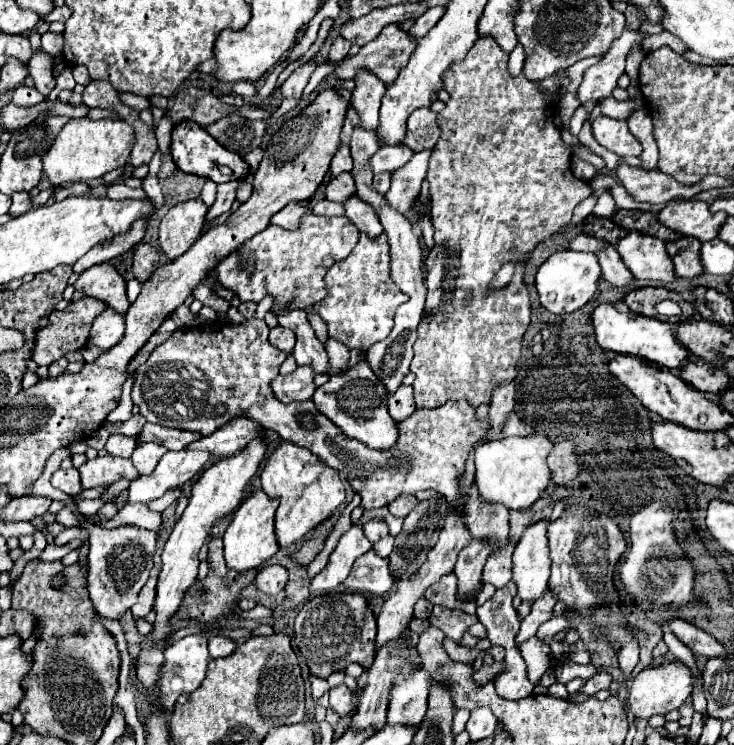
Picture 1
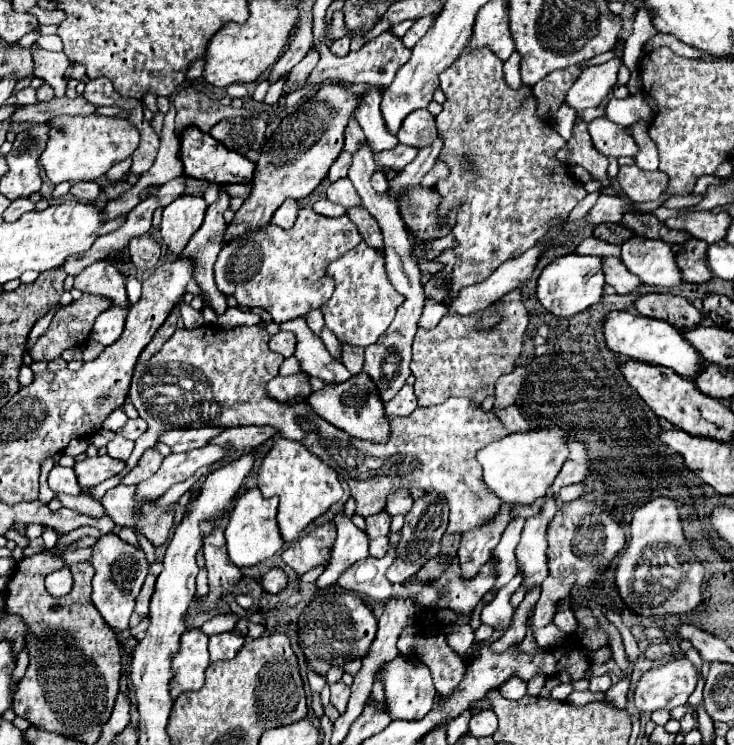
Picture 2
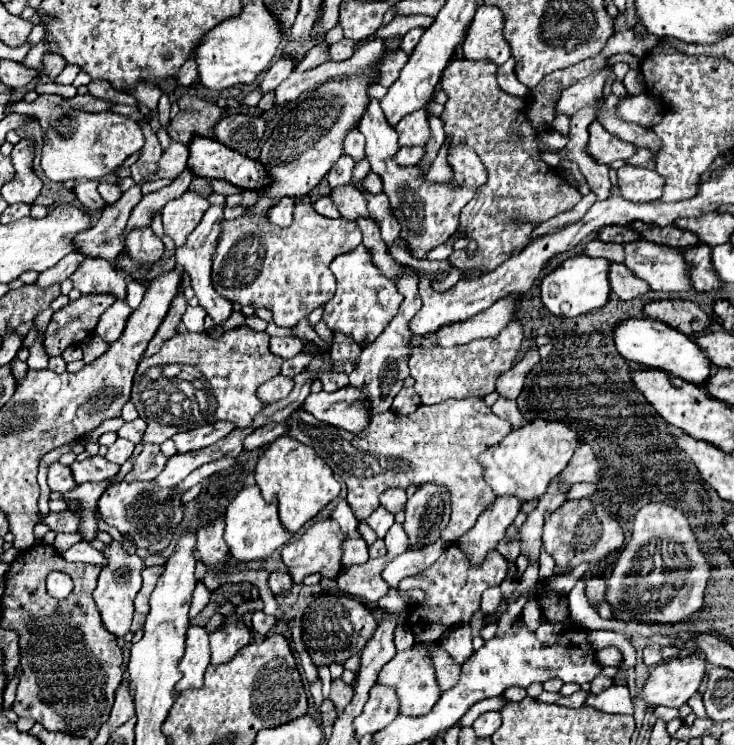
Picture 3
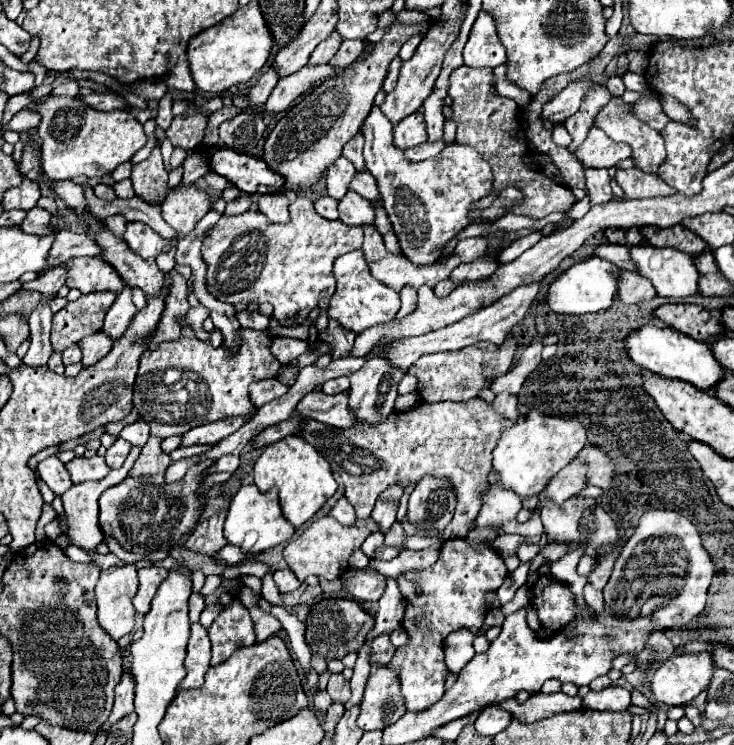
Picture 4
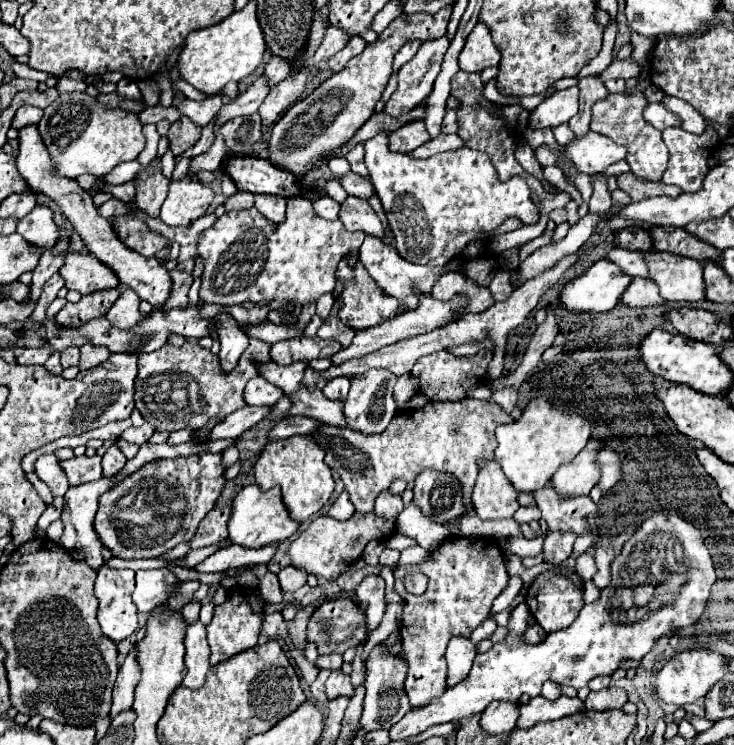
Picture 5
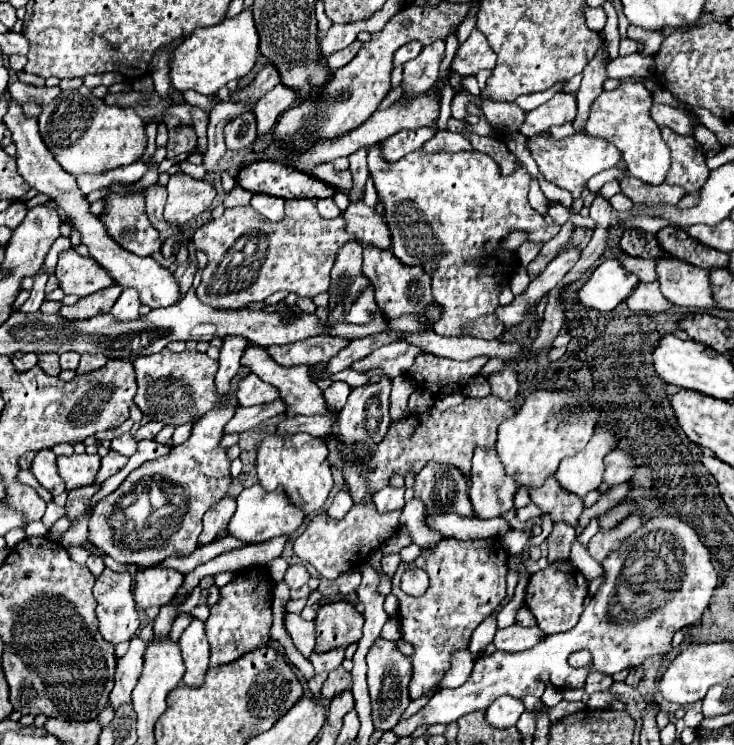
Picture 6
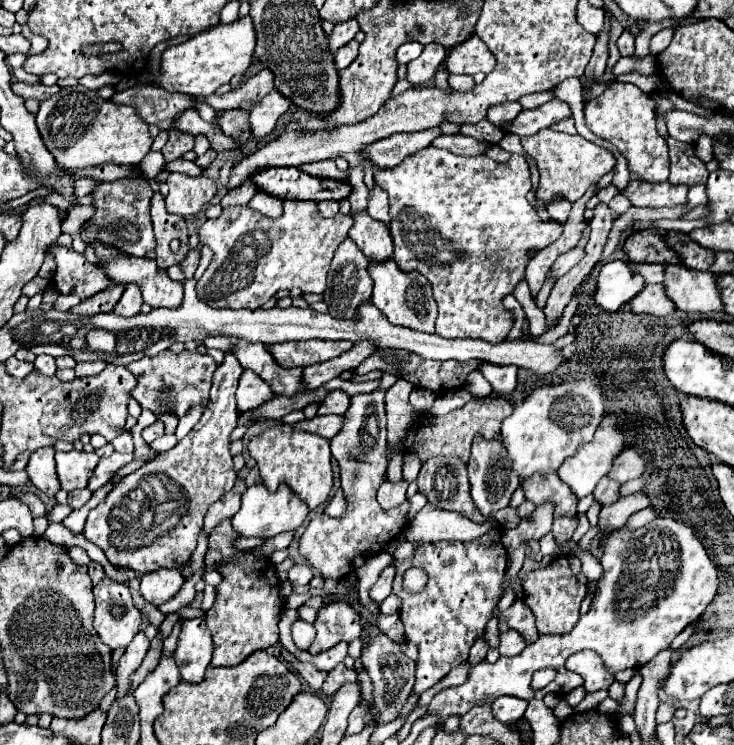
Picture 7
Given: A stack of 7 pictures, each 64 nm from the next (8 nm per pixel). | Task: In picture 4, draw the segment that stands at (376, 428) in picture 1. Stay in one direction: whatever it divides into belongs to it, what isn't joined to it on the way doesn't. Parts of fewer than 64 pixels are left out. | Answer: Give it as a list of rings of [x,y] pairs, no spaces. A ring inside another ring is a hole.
[[[310,392],[300,400],[296,410],[300,412],[300,416],[320,420],[334,428],[352,428],[354,424],[358,424],[356,416],[352,416],[352,410],[348,408],[348,392],[340,392],[336,396]]]

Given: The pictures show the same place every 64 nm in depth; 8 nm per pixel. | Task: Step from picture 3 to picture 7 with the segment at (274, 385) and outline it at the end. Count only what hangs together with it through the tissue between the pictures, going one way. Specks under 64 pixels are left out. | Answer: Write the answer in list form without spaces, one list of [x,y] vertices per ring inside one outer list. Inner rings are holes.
[[[244,370],[238,382],[238,390],[236,390],[236,400],[238,400],[238,410],[252,410],[260,404],[264,404],[264,400],[270,400],[274,396],[272,388],[260,378],[256,376],[252,370]]]

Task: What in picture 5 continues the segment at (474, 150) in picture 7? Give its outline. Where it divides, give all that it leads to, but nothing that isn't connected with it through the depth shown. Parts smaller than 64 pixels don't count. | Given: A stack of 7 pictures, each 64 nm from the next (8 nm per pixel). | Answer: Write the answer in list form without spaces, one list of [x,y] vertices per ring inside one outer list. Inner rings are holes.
[[[440,134],[438,138],[434,140],[428,140],[426,144],[422,144],[420,148],[416,148],[416,152],[412,152],[410,156],[416,156],[416,158],[430,158],[434,154],[440,154],[440,152],[446,152],[446,150],[456,150],[464,146],[464,142],[456,136],[456,134]]]

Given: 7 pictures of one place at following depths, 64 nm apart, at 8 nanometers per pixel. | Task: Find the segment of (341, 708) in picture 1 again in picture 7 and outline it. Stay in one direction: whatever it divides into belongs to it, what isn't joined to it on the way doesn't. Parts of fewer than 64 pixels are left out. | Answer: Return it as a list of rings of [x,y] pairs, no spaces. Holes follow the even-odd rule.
[[[338,664],[334,670],[328,672],[328,678],[324,680],[320,694],[322,694],[322,696],[332,696],[332,694],[334,694],[338,688],[342,688],[344,684],[356,682],[356,678],[358,678],[358,676],[356,676],[354,670],[346,668],[344,664]]]

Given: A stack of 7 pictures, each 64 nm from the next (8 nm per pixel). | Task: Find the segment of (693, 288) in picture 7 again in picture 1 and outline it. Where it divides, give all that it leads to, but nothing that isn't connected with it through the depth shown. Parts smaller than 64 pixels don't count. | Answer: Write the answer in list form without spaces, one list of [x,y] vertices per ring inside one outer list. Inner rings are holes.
[[[630,232],[616,244],[616,250],[634,278],[670,282],[674,278],[674,266],[664,244],[666,242],[660,238],[644,236],[642,232]]]

